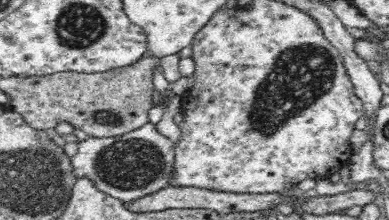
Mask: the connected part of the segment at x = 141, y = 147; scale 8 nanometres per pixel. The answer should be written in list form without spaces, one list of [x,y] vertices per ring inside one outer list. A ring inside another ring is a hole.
[[[148,121],[144,126],[120,136],[88,137],[80,141],[71,162],[77,179],[91,178],[98,190],[127,203],[168,187],[175,171],[174,156],[175,144]]]

